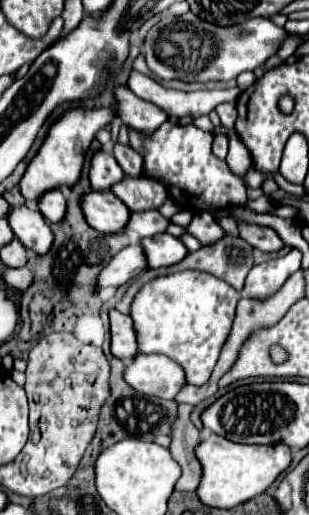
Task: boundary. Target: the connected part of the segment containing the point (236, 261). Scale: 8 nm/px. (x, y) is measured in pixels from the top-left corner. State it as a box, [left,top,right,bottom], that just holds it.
[124,234,254,300]

